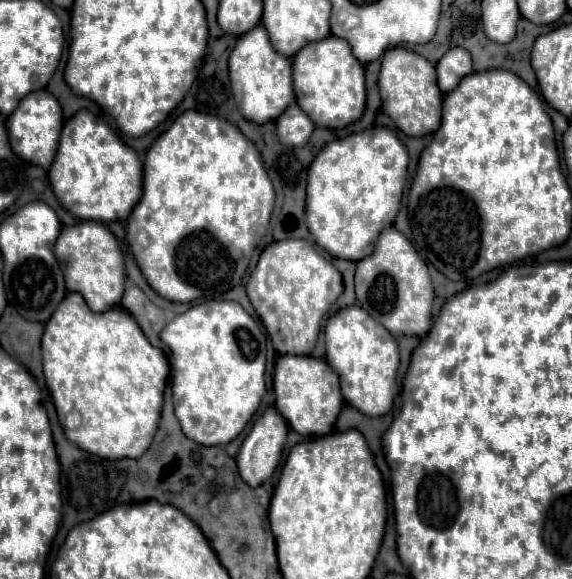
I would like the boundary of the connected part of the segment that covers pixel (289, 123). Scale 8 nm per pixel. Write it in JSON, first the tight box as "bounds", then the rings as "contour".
{"bounds":[276,103,314,147],"contour":[[[292,103],[278,119],[276,119],[276,133],[280,143],[290,145],[290,147],[302,147],[308,143],[310,135],[314,131],[314,123],[302,109]]]}

